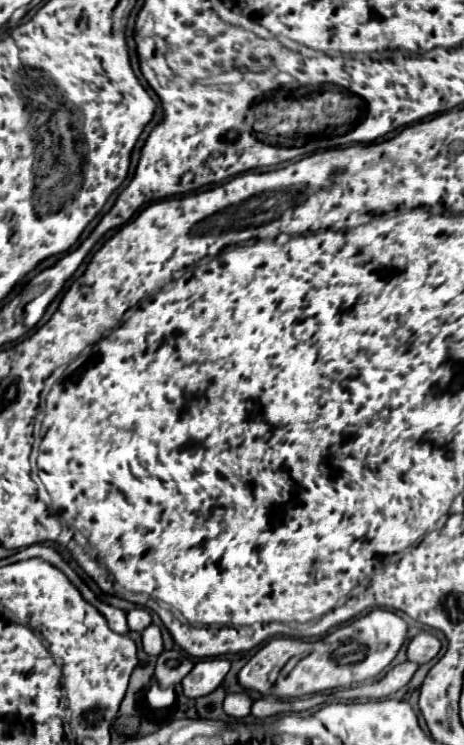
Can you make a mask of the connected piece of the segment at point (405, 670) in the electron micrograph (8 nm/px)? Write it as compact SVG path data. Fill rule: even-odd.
M403 662L397 664L395 668L391 668L379 682L375 684L367 684L367 686L357 686L353 690L349 690L349 700L379 700L379 698L387 698L389 694L397 692L399 688L407 686L409 680L413 678L413 674L417 672L417 664L415 662Z

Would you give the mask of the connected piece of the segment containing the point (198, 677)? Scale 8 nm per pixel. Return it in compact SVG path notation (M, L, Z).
M202 660L182 680L183 694L187 698L199 698L213 692L229 672L227 660Z

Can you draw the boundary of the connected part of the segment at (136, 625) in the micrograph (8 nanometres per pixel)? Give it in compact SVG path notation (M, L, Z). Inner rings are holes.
M133 608L133 610L127 612L127 626L129 626L129 630L141 632L149 624L151 624L151 616L149 616L149 612L145 608Z

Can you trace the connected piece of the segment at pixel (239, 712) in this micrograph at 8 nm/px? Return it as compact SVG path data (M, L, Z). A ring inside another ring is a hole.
M229 694L223 702L223 712L233 718L245 718L249 714L251 700L247 694Z

